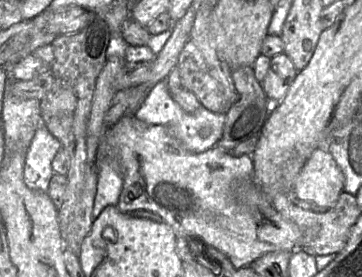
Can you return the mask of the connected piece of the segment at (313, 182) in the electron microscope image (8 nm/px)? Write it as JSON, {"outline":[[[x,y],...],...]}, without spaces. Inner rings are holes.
{"outline":[[[315,149],[293,183],[296,197],[318,207],[331,208],[339,199],[345,176],[333,156]]]}

